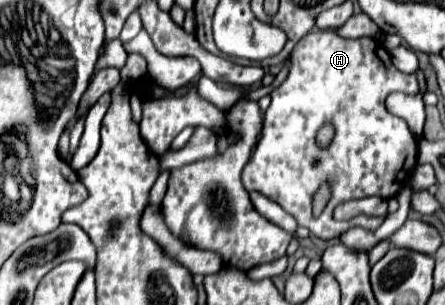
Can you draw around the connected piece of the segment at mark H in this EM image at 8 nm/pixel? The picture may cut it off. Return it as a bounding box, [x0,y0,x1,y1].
[242,29,418,239]

